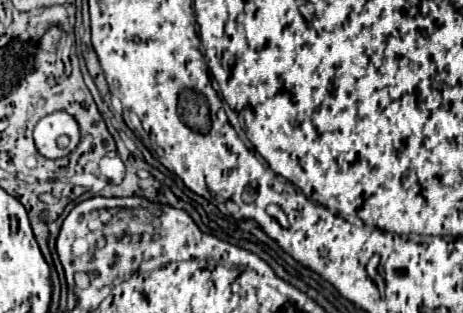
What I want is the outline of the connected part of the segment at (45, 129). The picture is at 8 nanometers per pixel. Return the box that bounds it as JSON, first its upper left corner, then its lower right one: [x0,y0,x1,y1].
[34,110,80,156]

